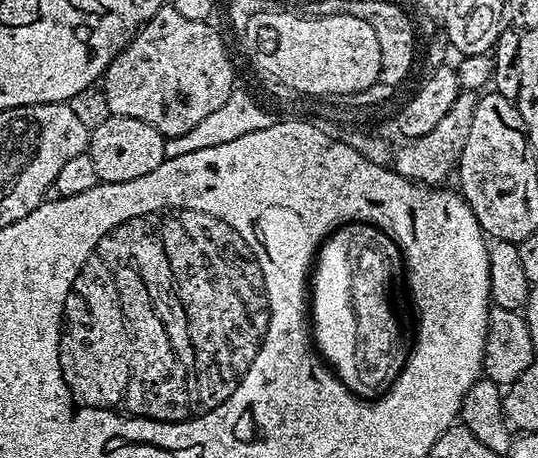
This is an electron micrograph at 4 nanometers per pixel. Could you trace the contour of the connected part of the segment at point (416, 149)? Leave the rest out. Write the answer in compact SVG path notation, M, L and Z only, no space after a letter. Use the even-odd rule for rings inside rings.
M461 91L449 107L449 115L429 131L429 135L421 135L404 140L403 146L393 153L393 168L396 173L408 177L410 181L418 181L420 185L439 187L444 184L447 176L456 172L461 151L465 151L465 139L469 139L469 131L473 127L473 113L477 111L480 94L475 91Z

